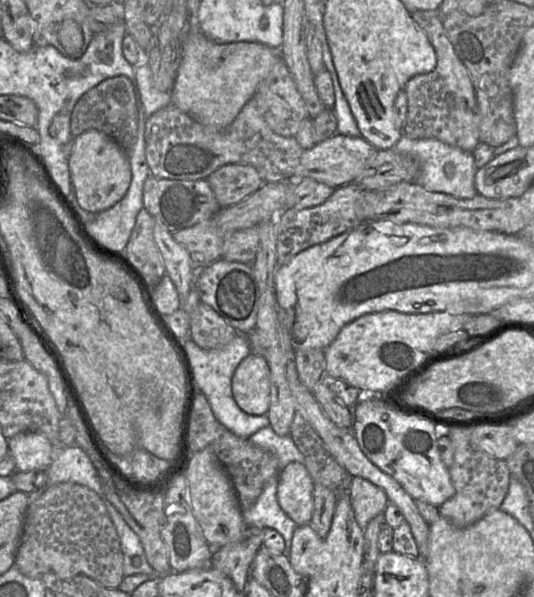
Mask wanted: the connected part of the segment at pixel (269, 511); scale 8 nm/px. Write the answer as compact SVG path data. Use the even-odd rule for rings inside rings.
M278 474L264 485L253 506L242 512L245 527L272 528L284 539L284 555L288 557L296 523L287 516L277 501Z

